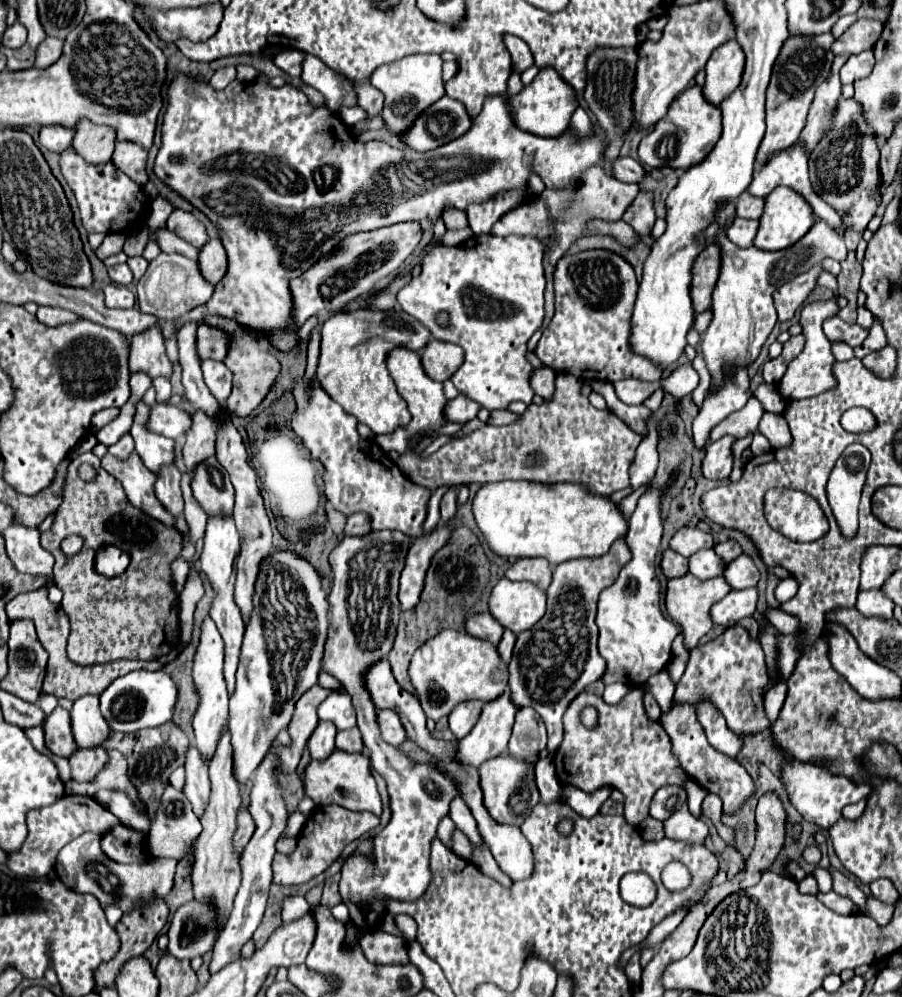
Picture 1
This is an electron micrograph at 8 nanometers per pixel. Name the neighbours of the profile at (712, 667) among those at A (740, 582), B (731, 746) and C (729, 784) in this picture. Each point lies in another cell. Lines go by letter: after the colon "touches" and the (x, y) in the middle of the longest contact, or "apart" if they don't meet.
A: apart
B: touches (723, 716)
C: touches (684, 701)

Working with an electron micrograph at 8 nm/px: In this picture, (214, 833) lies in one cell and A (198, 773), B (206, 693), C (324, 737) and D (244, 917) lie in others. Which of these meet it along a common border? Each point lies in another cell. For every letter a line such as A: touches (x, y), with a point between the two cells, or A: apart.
A: touches (210, 792)
B: touches (216, 746)
C: apart
D: touches (237, 889)

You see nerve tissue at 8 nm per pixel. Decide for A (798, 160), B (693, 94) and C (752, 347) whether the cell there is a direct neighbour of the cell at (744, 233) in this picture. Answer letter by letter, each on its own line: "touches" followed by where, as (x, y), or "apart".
A: apart
B: apart
C: touches (735, 244)

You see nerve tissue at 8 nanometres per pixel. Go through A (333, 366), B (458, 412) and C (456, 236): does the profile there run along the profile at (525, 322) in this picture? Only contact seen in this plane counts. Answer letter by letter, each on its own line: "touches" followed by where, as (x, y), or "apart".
A: touches (412, 316)
B: touches (472, 399)
C: touches (452, 245)

